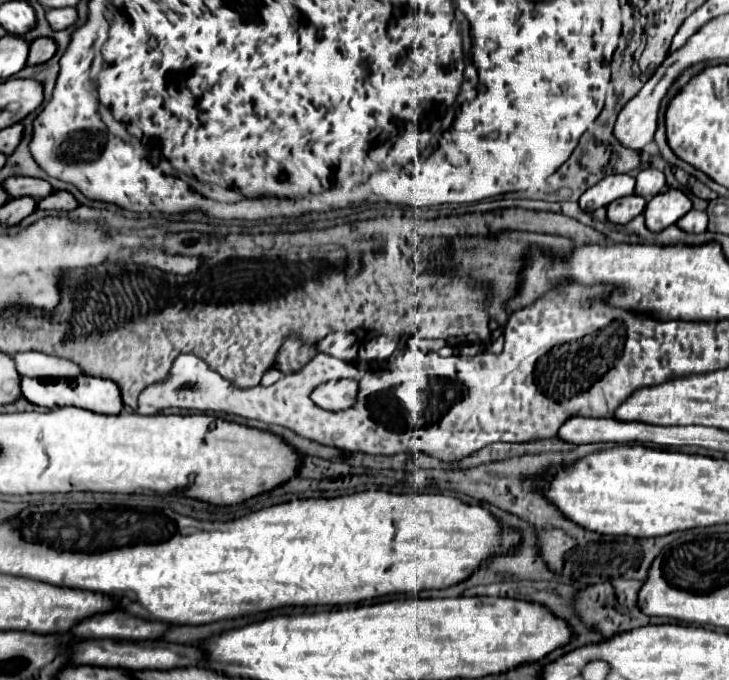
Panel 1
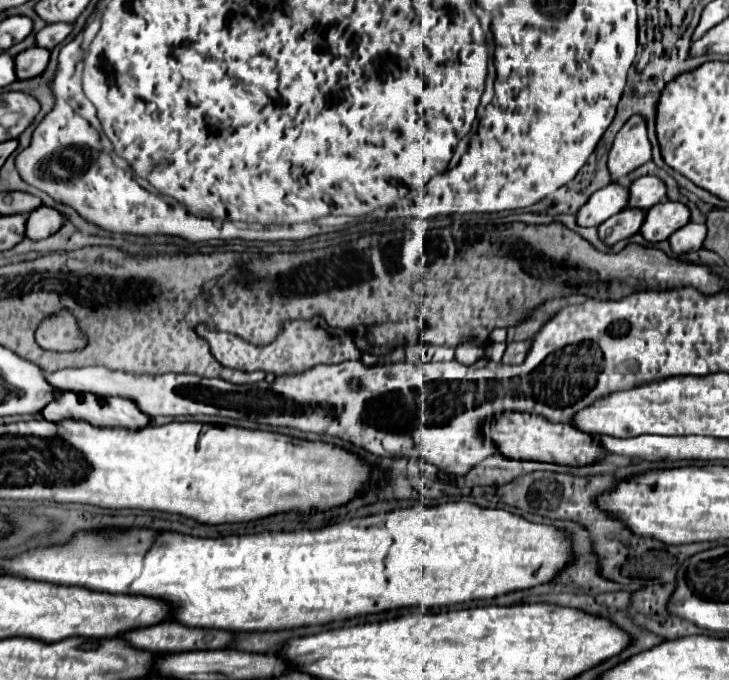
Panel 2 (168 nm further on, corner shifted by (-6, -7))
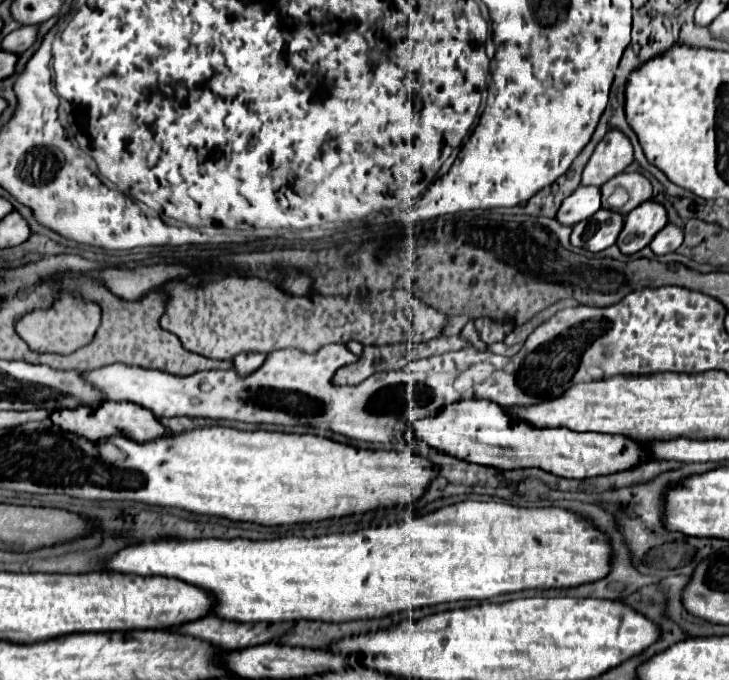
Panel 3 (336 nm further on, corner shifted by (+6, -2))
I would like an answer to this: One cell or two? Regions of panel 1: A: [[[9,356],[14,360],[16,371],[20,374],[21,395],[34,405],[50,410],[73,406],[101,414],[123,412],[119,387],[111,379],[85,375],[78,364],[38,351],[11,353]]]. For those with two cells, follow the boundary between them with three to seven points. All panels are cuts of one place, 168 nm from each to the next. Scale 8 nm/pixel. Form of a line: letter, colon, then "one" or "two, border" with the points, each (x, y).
A: two, border (82, 374), (80, 373), (72, 377), (20, 376)

